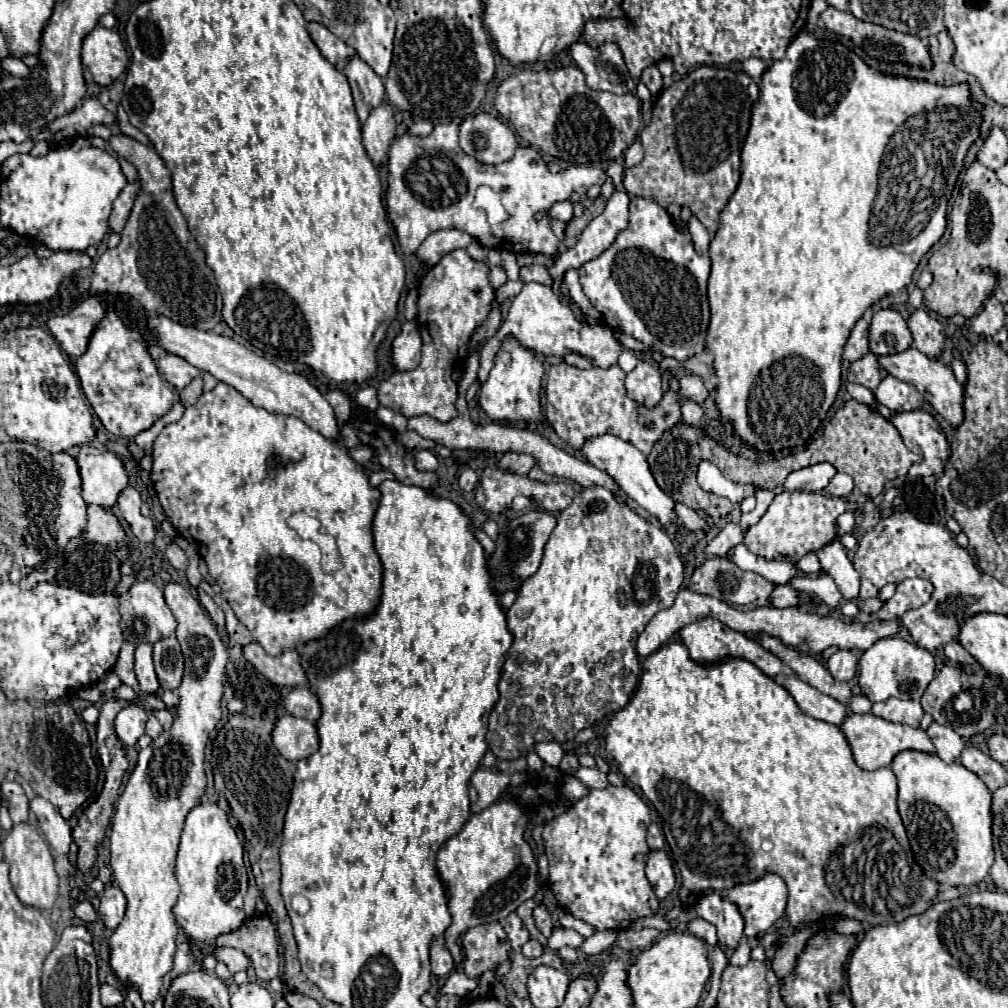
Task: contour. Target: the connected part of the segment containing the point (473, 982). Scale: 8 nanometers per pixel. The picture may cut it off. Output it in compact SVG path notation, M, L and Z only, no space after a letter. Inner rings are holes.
M454 971L454 973L450 973L450 975L444 979L444 983L442 983L442 987L440 987L440 995L464 997L464 995L470 993L472 989L476 989L478 981L480 981L480 979L470 979L470 977L466 977L464 973Z

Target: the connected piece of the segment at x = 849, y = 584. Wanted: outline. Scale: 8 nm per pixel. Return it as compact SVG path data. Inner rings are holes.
M836 537L836 541L832 541L832 545L824 545L824 549L816 551L822 569L832 575L832 579L836 581L842 597L846 599L856 599L858 597L858 589L860 589L860 575L856 573L852 561L846 555L846 549L840 543L840 537Z

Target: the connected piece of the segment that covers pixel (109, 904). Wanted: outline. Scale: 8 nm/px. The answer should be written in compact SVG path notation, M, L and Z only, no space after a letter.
M108 885L102 893L98 915L108 929L116 929L126 911L126 897L118 885Z

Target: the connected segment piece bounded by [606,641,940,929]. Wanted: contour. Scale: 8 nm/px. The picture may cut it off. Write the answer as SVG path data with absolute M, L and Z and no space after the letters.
M672 641L670 645L660 647L650 657L644 659L640 683L630 703L610 719L608 737L606 737L606 753L610 753L616 759L618 769L624 773L624 777L630 783L634 783L634 787L638 787L650 799L650 803L656 807L658 815L662 817L666 841L670 845L672 857L682 875L682 887L678 891L678 899L684 905L694 905L700 899L702 889L724 891L724 889L732 889L738 883L758 881L766 873L776 873L784 879L788 887L786 917L794 929L802 929L806 923L814 923L824 917L836 917L836 915L858 919L862 925L874 927L874 925L902 923L904 919L912 915L920 915L930 909L932 899L938 895L940 885L936 879L914 873L918 869L910 851L906 829L898 815L898 807L896 807L898 787L896 787L896 775L892 773L892 769L890 767L880 767L878 771L860 769L852 757L846 737L840 733L836 725L804 715L798 709L794 697L784 687L776 685L770 677L766 677L750 661L724 659L714 665L700 665L690 659L688 649L682 641Z

